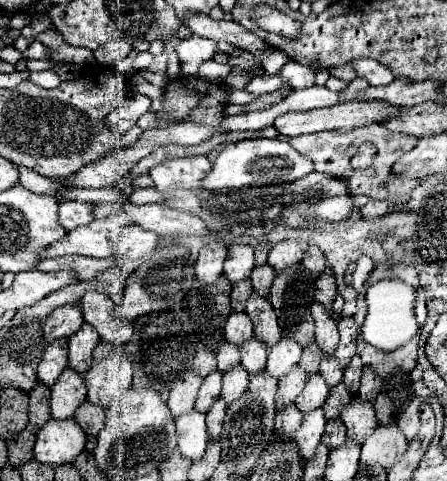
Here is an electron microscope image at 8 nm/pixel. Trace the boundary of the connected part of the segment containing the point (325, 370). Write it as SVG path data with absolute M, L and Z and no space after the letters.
M324 355L322 363L320 363L320 375L324 377L324 381L334 387L342 381L342 369L338 367L338 361L334 359L334 355Z

